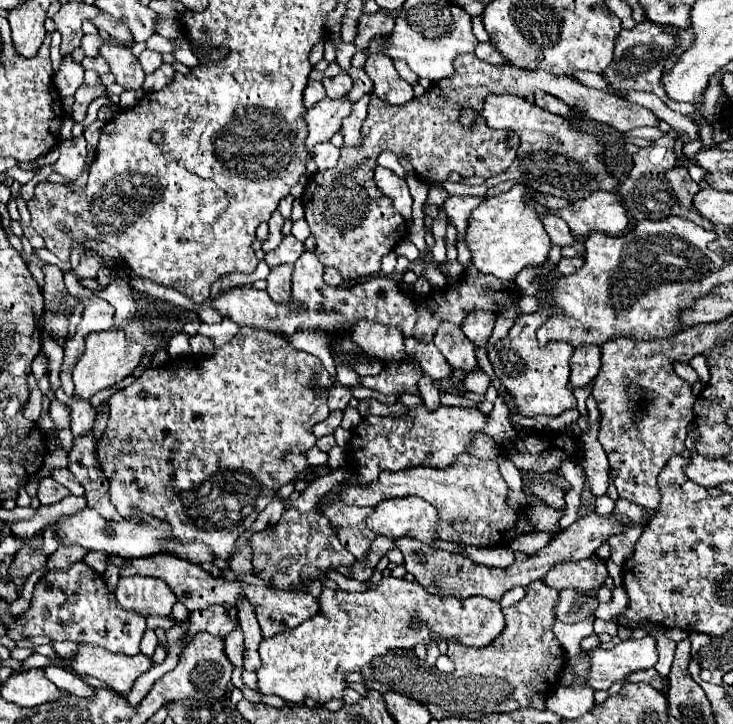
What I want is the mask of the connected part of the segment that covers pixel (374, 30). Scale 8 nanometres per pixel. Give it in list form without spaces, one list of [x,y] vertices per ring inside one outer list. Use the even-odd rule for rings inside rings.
[[[377,12],[377,14],[363,14],[359,18],[359,24],[357,24],[357,36],[355,36],[355,56],[351,58],[351,66],[355,68],[363,68],[365,66],[365,60],[367,60],[367,48],[369,44],[375,40],[375,38],[381,38],[381,36],[389,36],[393,32],[393,16],[387,14],[387,12]]]

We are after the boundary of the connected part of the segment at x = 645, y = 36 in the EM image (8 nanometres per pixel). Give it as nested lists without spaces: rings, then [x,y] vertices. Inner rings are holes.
[[[645,20],[637,24],[633,30],[623,30],[619,34],[615,42],[615,56],[611,60],[611,66],[607,66],[607,70],[603,70],[601,76],[615,94],[625,94],[629,90],[645,90],[657,94],[661,100],[667,102],[661,86],[661,74],[663,74],[663,62],[669,58],[675,44],[677,38],[665,32],[659,24]]]

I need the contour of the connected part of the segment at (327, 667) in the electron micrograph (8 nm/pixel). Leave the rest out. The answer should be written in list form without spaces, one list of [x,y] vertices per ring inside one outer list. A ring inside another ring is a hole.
[[[393,576],[381,578],[377,586],[369,586],[365,592],[345,592],[323,588],[319,596],[319,614],[305,620],[301,626],[283,630],[271,638],[263,638],[259,644],[261,668],[257,674],[257,688],[261,694],[281,696],[285,702],[299,704],[303,698],[313,698],[319,702],[329,702],[341,698],[345,686],[345,674],[359,672],[375,656],[383,656],[393,648],[415,648],[417,644],[429,644],[429,640],[459,640],[465,646],[487,646],[491,644],[505,626],[501,604],[483,596],[473,596],[465,600],[437,598],[427,594],[417,582],[399,580]]]

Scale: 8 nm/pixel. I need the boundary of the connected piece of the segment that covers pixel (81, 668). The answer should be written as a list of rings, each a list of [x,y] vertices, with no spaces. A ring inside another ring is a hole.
[[[77,644],[77,652],[67,660],[65,668],[79,676],[93,676],[107,682],[119,694],[129,694],[133,682],[153,666],[145,654],[125,656],[103,650],[101,646]]]

